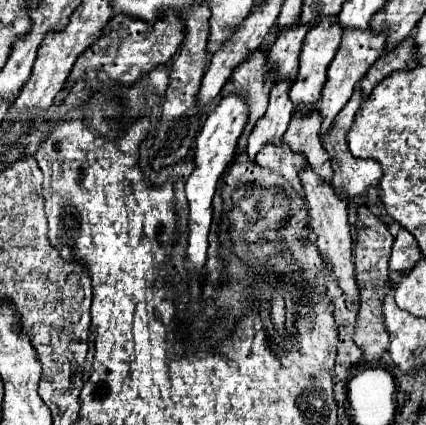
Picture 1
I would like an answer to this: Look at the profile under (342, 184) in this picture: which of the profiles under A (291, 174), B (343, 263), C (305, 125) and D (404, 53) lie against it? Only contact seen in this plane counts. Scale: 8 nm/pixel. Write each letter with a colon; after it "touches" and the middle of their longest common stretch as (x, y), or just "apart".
A: apart
B: touches (337, 192)
C: touches (329, 157)
D: touches (360, 93)

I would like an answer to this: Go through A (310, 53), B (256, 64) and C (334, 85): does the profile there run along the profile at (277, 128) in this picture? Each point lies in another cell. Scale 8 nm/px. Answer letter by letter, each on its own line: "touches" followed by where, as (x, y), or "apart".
A: touches (289, 97)
B: touches (261, 116)
C: apart

